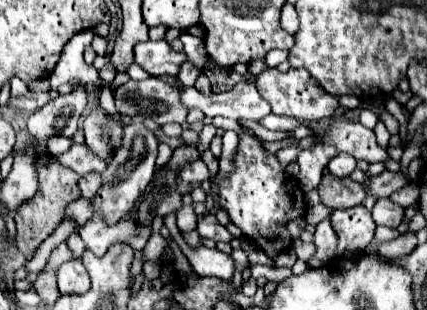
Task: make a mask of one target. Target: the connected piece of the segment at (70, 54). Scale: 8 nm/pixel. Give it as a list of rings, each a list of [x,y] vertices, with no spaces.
[[[85,30],[77,36],[73,36],[61,54],[59,64],[55,66],[53,74],[49,77],[50,89],[58,88],[68,83],[70,80],[79,84],[97,84],[101,80],[99,72],[95,66],[87,66],[83,58],[83,50],[91,46],[93,40],[93,30]]]

